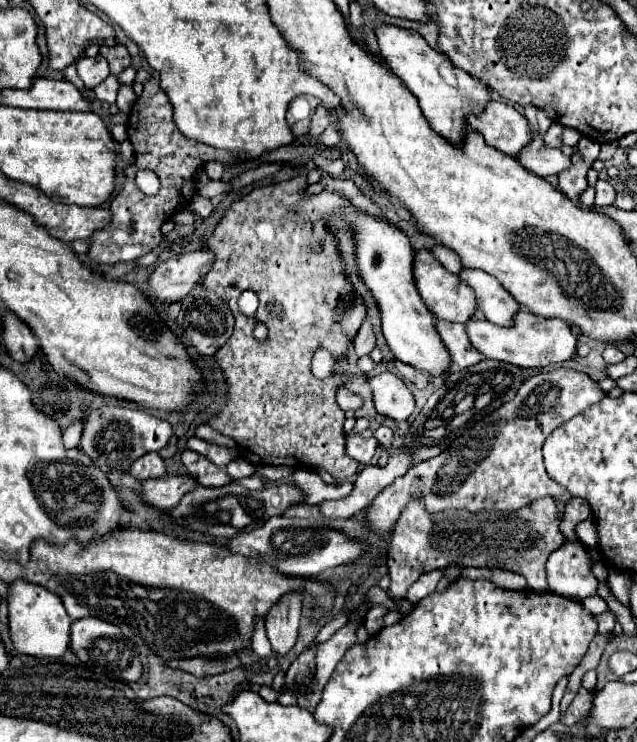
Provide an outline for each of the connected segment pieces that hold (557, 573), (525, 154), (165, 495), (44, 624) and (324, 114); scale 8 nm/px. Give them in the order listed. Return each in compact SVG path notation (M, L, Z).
M565 543L557 551L553 551L547 559L547 581L551 583L551 591L575 601L595 595L599 591L599 581L591 573L591 559L601 559L601 557L597 551L591 551L581 543Z
M541 127L541 135L535 141L531 141L531 145L525 145L517 157L517 161L527 171L531 171L539 177L557 175L563 169L567 169L567 165L571 165L571 159L565 157L565 153L559 147L545 147L543 145L545 129L547 127Z
M167 475L161 479L143 481L143 501L157 509L173 509L183 495L199 487L197 479L191 475Z
M19 579L9 585L5 603L9 609L9 631L17 651L33 657L59 657L67 651L71 619L63 607L63 601L55 593L43 585Z
M319 105L319 107L315 109L315 113L313 113L309 135L311 135L311 137L319 137L319 135L325 131L325 127L327 127L329 123L331 123L331 119L329 119L329 111L327 111L323 105Z

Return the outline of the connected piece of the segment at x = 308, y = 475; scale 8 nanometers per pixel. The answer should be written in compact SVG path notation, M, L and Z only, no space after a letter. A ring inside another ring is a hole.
M297 469L293 475L291 475L291 483L295 489L301 491L303 499L307 505L317 505L319 501L325 501L325 499L339 499L339 497L345 497L345 493L351 493L353 489L353 479L341 483L339 487L331 487L327 485L323 479L319 479L317 473L311 473L311 471L301 471Z

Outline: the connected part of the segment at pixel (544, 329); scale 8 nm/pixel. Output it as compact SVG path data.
M519 309L509 327L499 327L483 319L469 319L465 323L471 345L487 359L519 365L523 369L541 369L553 363L563 363L575 355L577 335L561 319L543 319L525 309Z

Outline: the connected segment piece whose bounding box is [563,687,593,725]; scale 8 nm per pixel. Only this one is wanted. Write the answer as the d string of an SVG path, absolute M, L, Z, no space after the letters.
M581 687L581 689L577 691L577 695L575 695L575 699L573 699L573 703L571 703L571 707L567 709L563 723L565 723L565 725L573 725L573 723L581 721L581 719L589 713L591 701L593 701L591 691L587 691L587 689Z

